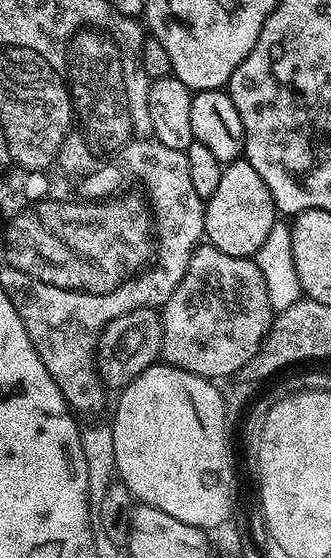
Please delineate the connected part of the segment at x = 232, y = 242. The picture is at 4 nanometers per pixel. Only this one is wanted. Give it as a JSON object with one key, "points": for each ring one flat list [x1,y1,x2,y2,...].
{"points":[[240,158,226,165,221,174,221,182,217,182,217,190,205,202,203,209,203,230,206,243,212,244,217,250,221,250,230,256,254,257,261,250,265,238,269,238,269,230,277,223,277,209,273,202,273,194,269,194,269,186,265,186,261,174,253,170,251,163]]}

